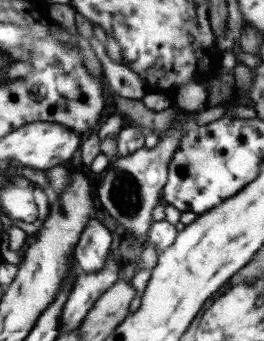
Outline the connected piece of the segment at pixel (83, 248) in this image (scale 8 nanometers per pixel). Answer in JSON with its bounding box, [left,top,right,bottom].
[75,219,113,272]

